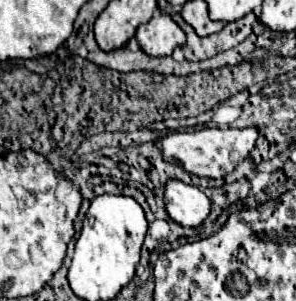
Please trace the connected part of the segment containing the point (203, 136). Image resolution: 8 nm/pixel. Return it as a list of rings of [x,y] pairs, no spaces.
[[[204,128],[196,132],[174,132],[160,140],[162,154],[170,162],[182,164],[188,172],[204,178],[222,178],[230,174],[252,150],[258,140],[258,128]]]

